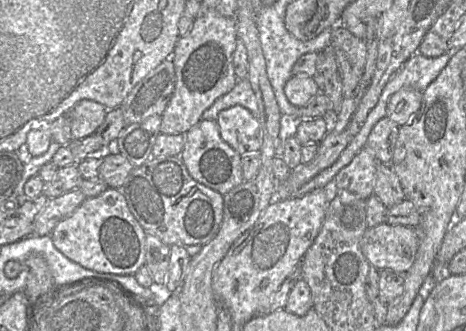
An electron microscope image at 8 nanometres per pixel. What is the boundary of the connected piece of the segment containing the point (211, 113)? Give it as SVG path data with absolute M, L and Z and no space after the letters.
M248 78L238 80L231 91L219 97L208 109L203 112L202 119L217 120L220 111L234 105L241 105L245 107L259 121L257 99Z

